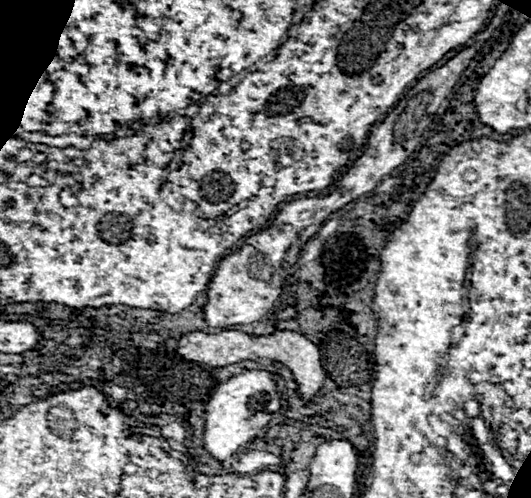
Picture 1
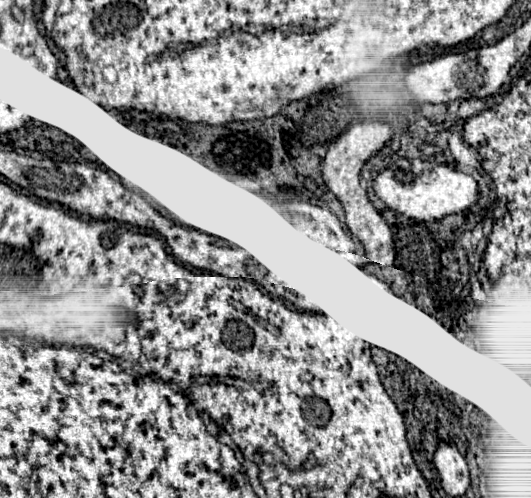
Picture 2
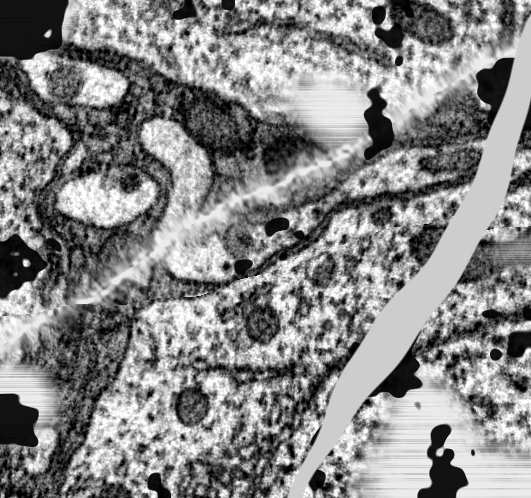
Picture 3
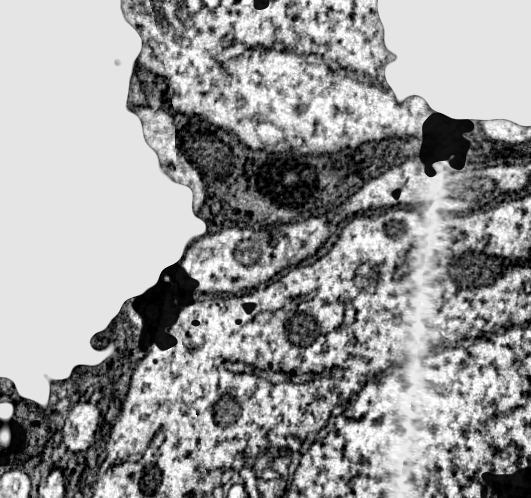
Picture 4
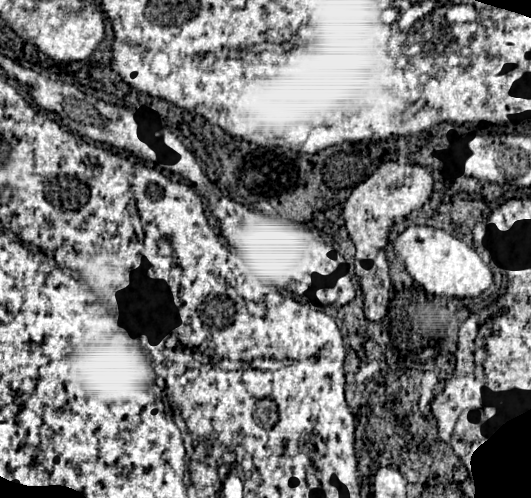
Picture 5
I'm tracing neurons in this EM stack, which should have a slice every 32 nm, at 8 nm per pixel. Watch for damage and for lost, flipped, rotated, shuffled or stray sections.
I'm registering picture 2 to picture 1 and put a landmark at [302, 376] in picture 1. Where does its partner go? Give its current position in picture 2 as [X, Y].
[361, 148]

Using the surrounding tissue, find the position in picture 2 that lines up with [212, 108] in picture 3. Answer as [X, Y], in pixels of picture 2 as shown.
[321, 108]

